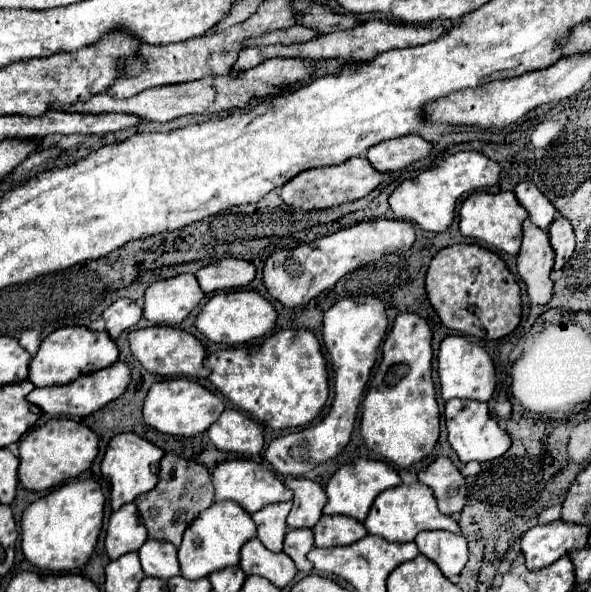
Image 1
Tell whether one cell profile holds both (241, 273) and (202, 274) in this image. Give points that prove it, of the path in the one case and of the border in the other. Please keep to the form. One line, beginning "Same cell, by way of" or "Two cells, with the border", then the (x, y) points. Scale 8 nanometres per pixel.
Same cell, by way of (216, 281)

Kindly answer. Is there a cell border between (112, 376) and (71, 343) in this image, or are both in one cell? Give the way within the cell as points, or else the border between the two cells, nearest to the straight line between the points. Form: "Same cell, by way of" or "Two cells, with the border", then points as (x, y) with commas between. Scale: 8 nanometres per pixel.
Two cells, with the border (35, 387), (69, 384), (85, 375), (93, 374), (98, 372), (98, 370), (108, 368), (108, 366), (113, 366), (119, 360)

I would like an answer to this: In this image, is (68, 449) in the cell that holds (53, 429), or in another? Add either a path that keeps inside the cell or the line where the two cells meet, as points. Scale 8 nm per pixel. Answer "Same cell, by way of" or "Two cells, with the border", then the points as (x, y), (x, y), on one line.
Same cell, by way of (58, 441)

